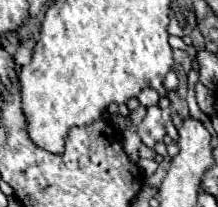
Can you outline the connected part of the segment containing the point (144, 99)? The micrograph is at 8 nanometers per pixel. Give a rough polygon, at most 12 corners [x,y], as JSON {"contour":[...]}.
{"contour":[[142,90],[140,106],[148,108],[160,100],[158,90]]}

